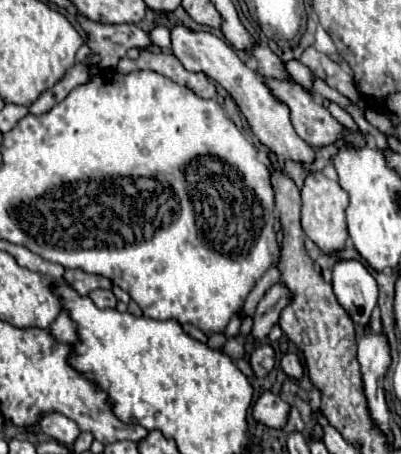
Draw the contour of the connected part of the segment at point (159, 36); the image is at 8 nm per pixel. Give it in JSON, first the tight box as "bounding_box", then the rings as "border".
{"bounding_box":[149,26,171,50],"border":[[[155,26],[153,30],[149,30],[149,38],[151,38],[155,48],[161,48],[161,50],[169,50],[171,48],[169,30],[165,26]]]}

